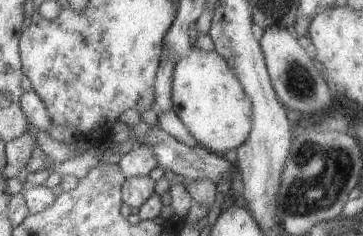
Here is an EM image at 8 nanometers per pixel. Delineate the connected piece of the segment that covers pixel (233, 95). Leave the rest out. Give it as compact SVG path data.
M192 50L185 57L179 58L172 72L171 85L172 111L183 122L191 136L198 144L213 152L225 153L231 148L237 148L246 141L252 125L252 106L234 72L214 50L203 52Z

